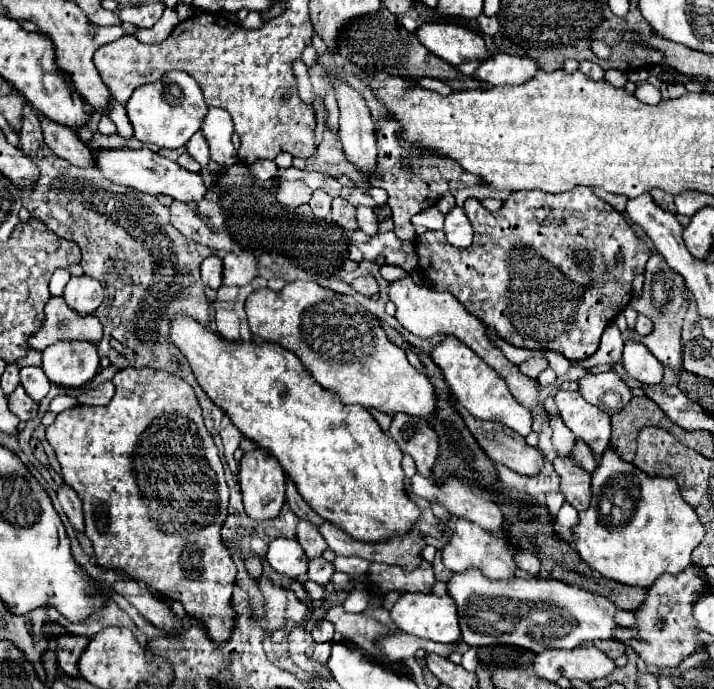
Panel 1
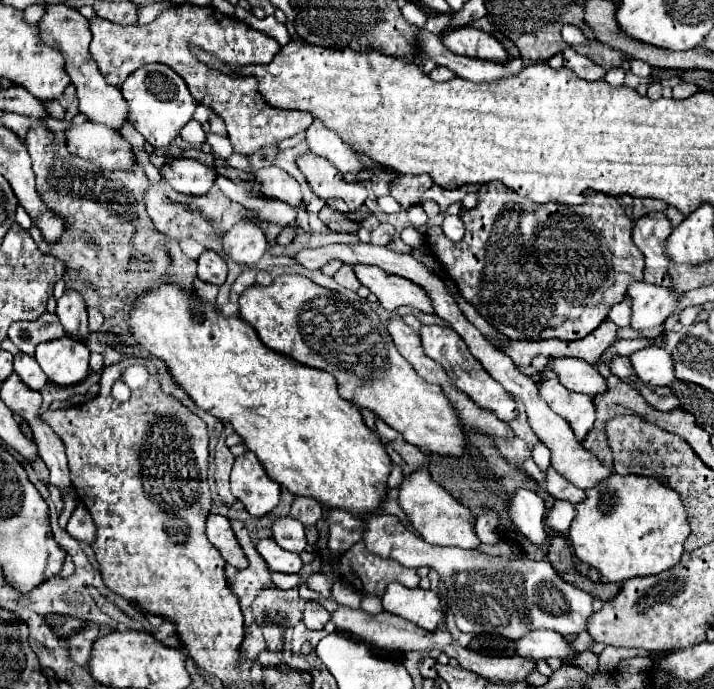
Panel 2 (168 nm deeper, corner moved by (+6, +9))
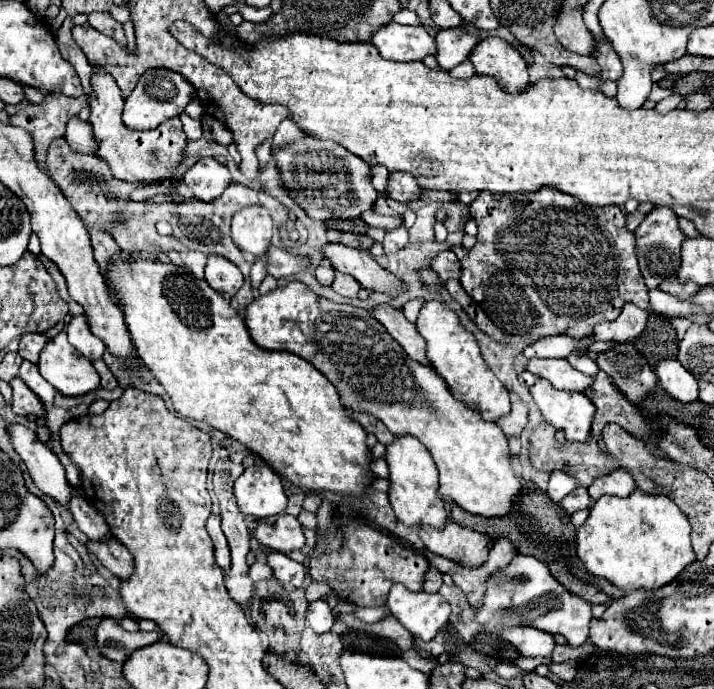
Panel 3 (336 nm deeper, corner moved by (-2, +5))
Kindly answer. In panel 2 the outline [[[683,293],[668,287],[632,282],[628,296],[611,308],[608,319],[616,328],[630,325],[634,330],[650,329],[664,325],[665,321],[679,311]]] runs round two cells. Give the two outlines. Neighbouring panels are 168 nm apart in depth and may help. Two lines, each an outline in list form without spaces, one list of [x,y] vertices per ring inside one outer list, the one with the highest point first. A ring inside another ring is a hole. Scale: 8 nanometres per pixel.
[[[632,282],[627,297],[632,301],[630,326],[634,330],[643,330],[663,326],[669,317],[679,311],[679,302],[684,296],[676,289],[647,282]]]
[[[628,297],[611,308],[608,319],[616,328],[627,327],[631,323],[632,301]]]

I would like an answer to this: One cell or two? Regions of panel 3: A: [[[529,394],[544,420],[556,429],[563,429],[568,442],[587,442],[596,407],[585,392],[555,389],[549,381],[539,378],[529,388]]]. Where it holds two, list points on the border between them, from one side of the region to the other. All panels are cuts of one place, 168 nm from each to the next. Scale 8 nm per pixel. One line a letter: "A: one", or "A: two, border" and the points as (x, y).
A: one

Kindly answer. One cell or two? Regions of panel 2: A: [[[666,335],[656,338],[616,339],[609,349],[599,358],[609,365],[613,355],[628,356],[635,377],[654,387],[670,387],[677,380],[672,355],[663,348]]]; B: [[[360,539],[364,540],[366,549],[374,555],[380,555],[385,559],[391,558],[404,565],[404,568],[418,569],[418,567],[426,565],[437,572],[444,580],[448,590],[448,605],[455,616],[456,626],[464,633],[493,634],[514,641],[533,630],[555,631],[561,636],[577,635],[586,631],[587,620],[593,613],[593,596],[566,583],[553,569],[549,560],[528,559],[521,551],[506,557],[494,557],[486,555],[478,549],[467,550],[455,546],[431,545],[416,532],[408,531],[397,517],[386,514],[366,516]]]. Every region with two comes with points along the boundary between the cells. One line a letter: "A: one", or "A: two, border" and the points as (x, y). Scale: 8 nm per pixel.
A: two, border (662, 348), (655, 345), (642, 347), (634, 350), (628, 356)
B: one

